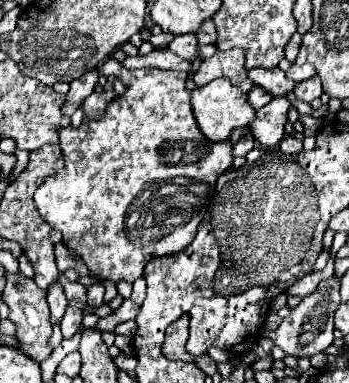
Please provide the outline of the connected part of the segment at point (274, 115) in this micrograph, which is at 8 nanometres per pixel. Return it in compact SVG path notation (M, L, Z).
M273 98L269 104L257 110L255 120L251 122L251 132L261 146L271 148L285 138L289 108L291 102L287 98Z

